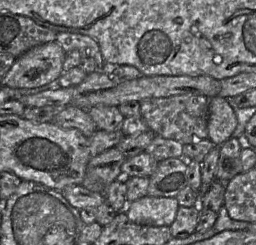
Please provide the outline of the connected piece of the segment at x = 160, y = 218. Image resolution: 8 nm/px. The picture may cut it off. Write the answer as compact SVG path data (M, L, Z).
M146 195L128 203L123 211L133 223L170 227L175 220L178 208L179 205L175 197Z

